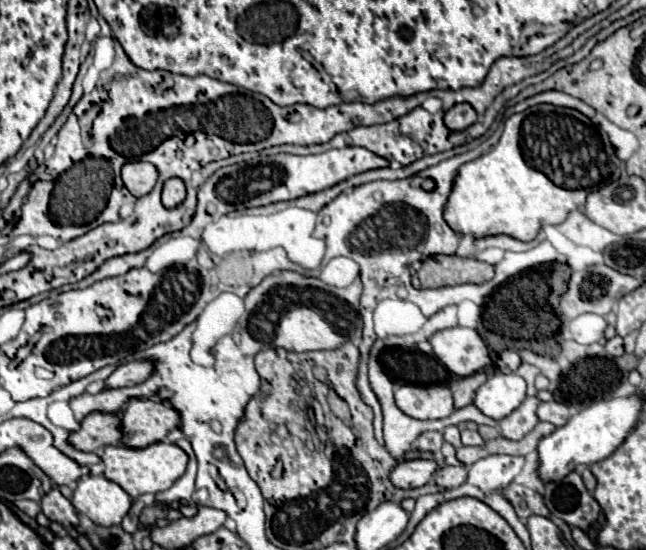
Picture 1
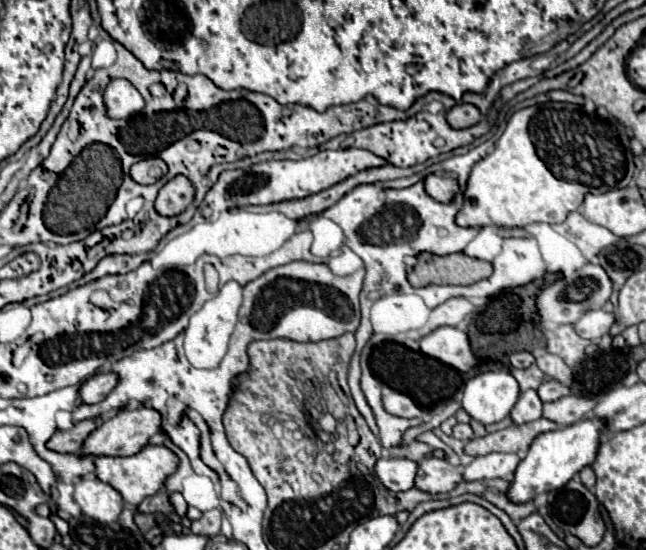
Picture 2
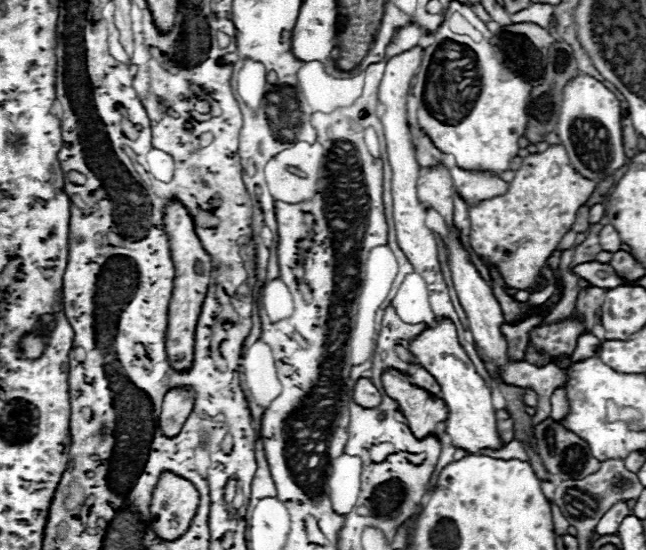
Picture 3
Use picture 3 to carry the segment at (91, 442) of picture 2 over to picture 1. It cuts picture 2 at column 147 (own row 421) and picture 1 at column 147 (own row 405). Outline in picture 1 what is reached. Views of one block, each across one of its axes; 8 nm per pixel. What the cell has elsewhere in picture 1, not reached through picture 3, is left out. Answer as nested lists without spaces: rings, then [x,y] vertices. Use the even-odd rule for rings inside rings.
[[[132,398],[124,410],[122,424],[126,430],[126,446],[148,446],[160,442],[170,430],[178,428],[180,412],[166,402]]]

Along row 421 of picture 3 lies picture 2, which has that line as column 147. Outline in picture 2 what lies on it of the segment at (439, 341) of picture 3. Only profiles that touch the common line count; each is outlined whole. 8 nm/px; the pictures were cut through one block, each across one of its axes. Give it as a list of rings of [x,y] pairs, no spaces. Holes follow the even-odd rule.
[[[146,446],[138,454],[126,456],[126,458],[124,456],[96,456],[94,458],[96,476],[102,482],[114,486],[122,494],[124,502],[134,506],[140,504],[146,496],[154,496],[166,484],[168,476],[176,472],[178,462],[180,462],[178,456],[166,446]]]

